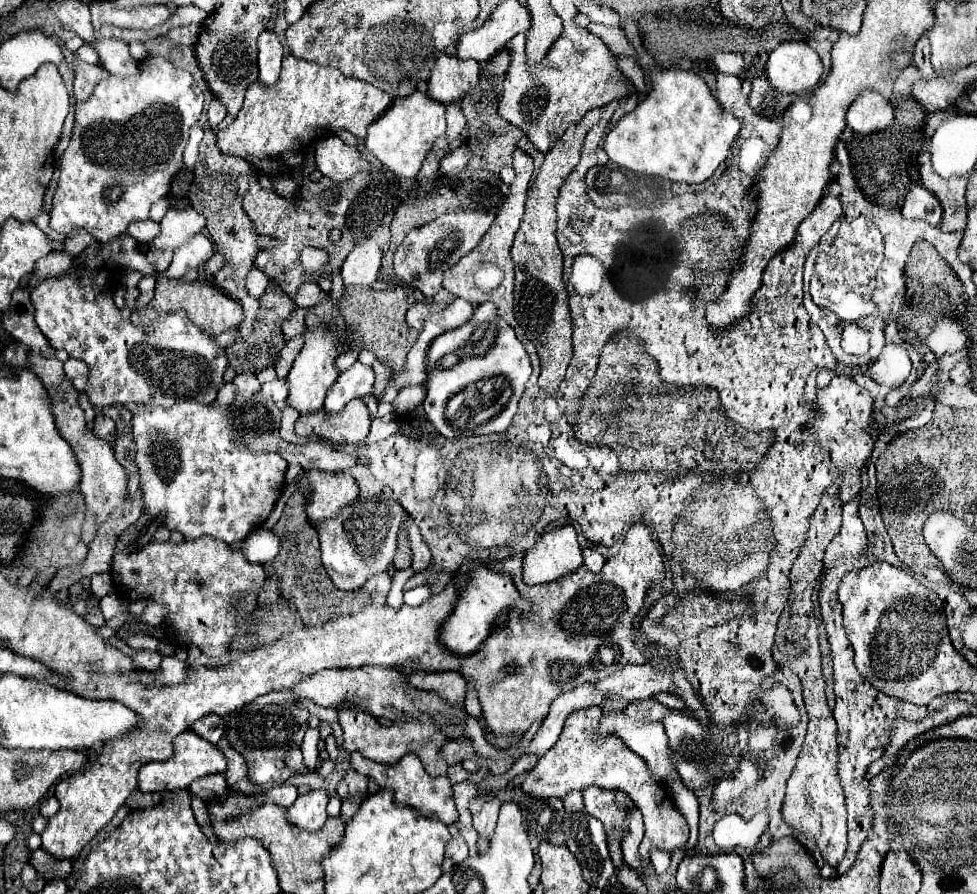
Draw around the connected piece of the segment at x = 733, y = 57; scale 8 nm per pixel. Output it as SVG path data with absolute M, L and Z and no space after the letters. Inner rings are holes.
M716 52L712 54L712 64L718 72L726 72L726 74L736 74L742 76L744 74L744 62L740 54L730 54L730 52Z

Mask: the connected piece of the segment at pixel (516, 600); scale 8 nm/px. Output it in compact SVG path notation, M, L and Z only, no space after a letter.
M476 568L474 572L470 572L468 584L458 594L458 600L454 604L452 614L444 620L438 640L450 652L454 652L458 656L470 656L490 636L492 624L496 622L496 618L502 612L508 612L512 608L518 608L522 614L530 614L530 610L532 610L532 604L528 600L522 600L520 592L516 590L512 576L492 572L488 568Z

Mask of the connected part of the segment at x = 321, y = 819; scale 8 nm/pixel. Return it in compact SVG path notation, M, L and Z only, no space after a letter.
M310 790L308 794L302 794L288 808L288 820L310 832L320 830L328 818L326 804L328 804L328 794L324 790Z

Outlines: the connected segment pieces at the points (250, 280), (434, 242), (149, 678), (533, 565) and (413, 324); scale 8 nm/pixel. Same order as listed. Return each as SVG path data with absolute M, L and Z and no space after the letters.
M254 266L254 268L250 270L250 274L246 276L246 290L248 290L254 298L260 298L260 294L266 290L266 284L268 284L268 276Z
M462 210L462 212L444 214L426 226L414 228L412 232L406 234L406 238L402 240L402 244L398 246L398 250L394 254L396 278L402 284L406 284L410 288L418 288L424 296L432 298L442 288L444 270L448 266L456 264L462 256L470 254L478 246L478 242L482 240L486 230L494 222L494 218L496 216L490 212Z
M164 656L162 666L158 672L140 672L140 680L144 684L154 684L154 682L164 682L164 684L180 684L184 682L186 674L186 662L178 660L176 656Z
M562 526L542 534L536 546L524 554L524 582L552 582L582 564L584 558L576 542L576 530L572 526Z
M414 304L408 308L408 314L406 314L406 322L410 328L416 328L416 330L422 330L422 324L424 324L424 318L432 312L440 312L444 308L444 304Z

